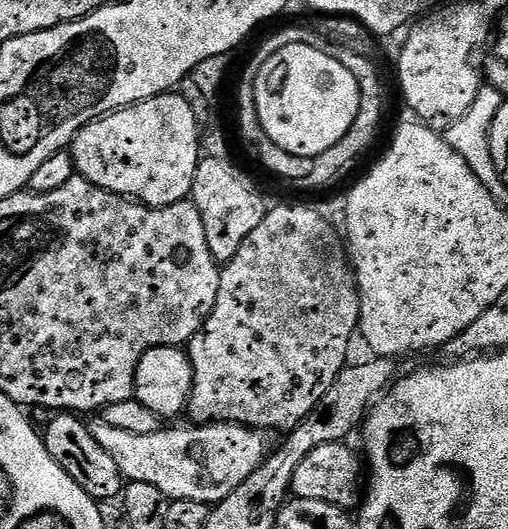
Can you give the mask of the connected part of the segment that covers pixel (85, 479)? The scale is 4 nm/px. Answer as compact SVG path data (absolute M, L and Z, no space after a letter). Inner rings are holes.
M60 413L52 418L42 431L46 449L50 457L54 457L54 461L58 461L58 465L62 465L62 469L66 469L74 481L78 481L80 488L90 498L97 501L115 500L123 492L126 480L118 465L114 465L114 457L110 457L110 453L106 453L106 449L102 449L102 445L92 436L91 426L80 419L83 418L76 413Z

